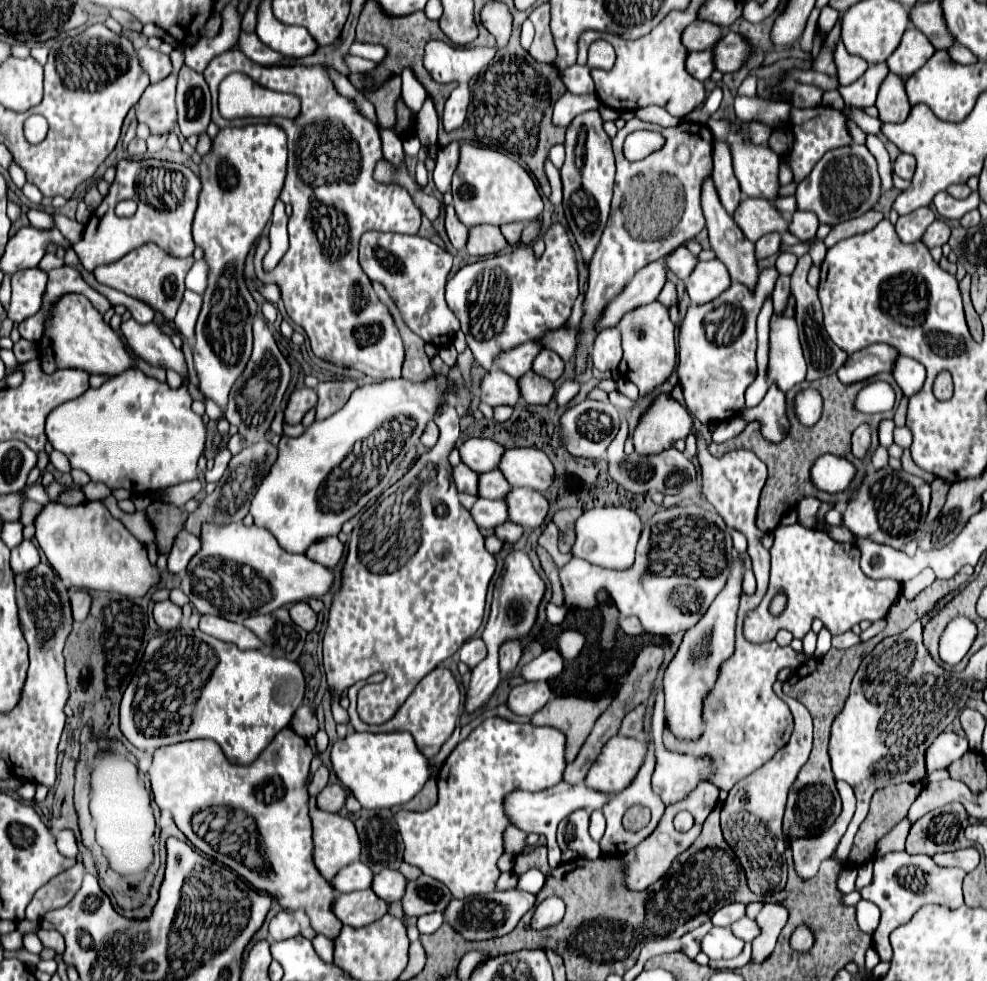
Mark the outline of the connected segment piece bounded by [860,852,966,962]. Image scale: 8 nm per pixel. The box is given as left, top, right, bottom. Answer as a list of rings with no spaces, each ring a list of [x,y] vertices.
[[[890,852],[884,858],[876,858],[874,880],[872,880],[870,886],[862,888],[860,894],[862,894],[864,900],[870,900],[880,908],[880,926],[876,928],[876,932],[872,936],[874,938],[874,948],[880,954],[880,960],[890,962],[890,958],[892,958],[892,946],[890,946],[890,940],[888,940],[890,932],[894,928],[906,924],[920,906],[942,904],[942,906],[948,906],[948,908],[960,908],[964,904],[964,900],[962,900],[962,880],[964,880],[964,876],[966,876],[964,870],[942,868],[942,866],[934,864],[934,860],[924,856],[924,854],[908,856],[906,852]]]

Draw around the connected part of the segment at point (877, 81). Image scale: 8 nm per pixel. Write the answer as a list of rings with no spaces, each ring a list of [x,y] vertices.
[[[886,62],[872,64],[872,66],[868,66],[868,70],[854,84],[850,84],[850,86],[840,85],[838,92],[842,94],[842,98],[848,106],[854,106],[854,108],[874,106],[878,88],[884,82],[884,78],[888,76],[888,72],[890,70],[888,70]]]

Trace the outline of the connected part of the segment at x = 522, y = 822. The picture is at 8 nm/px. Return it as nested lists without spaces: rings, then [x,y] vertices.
[[[560,782],[548,790],[542,792],[524,792],[524,790],[514,790],[512,794],[504,796],[504,814],[512,826],[522,830],[524,834],[544,834],[547,839],[548,862],[551,867],[556,867],[561,862],[561,850],[556,840],[556,826],[560,820],[564,820],[568,814],[572,814],[578,808],[588,808],[596,810],[602,808],[608,802],[608,794],[602,794],[598,790],[592,790],[584,784],[566,784]]]

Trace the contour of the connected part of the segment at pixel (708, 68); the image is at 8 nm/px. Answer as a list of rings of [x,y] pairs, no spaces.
[[[710,50],[690,52],[688,58],[686,58],[686,68],[688,68],[688,72],[690,72],[696,80],[700,80],[700,82],[706,80],[706,78],[710,78],[710,74],[714,72]]]

